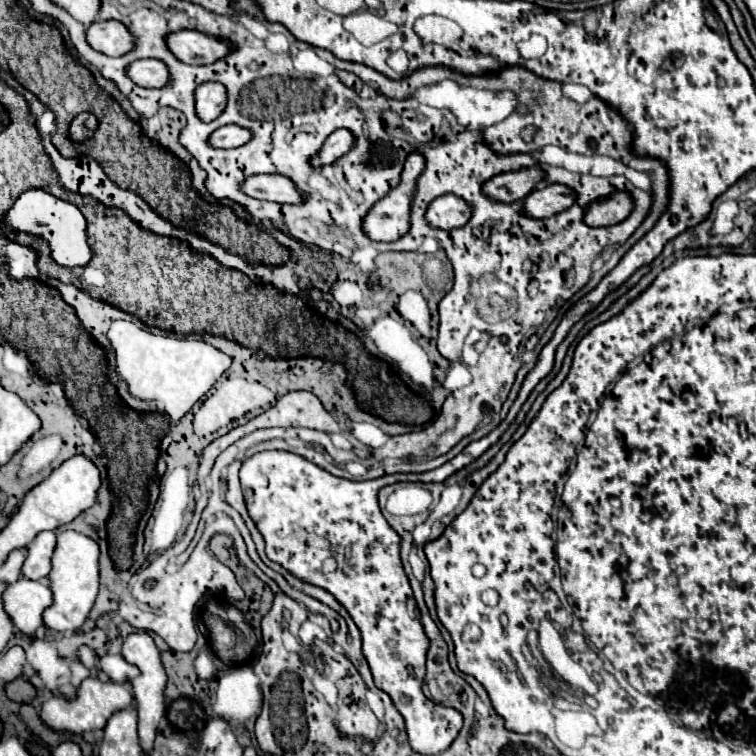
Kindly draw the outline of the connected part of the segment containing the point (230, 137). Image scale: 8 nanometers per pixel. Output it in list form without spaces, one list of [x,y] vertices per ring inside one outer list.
[[[224,125],[220,129],[216,129],[212,133],[210,143],[214,147],[222,147],[222,149],[230,149],[230,147],[240,147],[246,145],[252,139],[252,131],[240,125]]]

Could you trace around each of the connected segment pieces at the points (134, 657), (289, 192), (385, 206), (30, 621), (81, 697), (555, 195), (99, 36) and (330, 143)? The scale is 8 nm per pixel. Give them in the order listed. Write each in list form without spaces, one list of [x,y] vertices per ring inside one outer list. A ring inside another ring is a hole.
[[[146,631],[132,633],[124,639],[122,657],[128,663],[132,663],[140,669],[140,675],[132,679],[132,689],[134,689],[134,701],[136,701],[136,707],[138,707],[138,735],[140,735],[140,743],[142,743],[144,751],[148,753],[152,749],[158,725],[160,725],[162,717],[166,715],[164,689],[166,689],[168,677],[166,677],[166,671],[164,671],[164,665],[162,665],[162,659],[160,659],[160,651],[158,651],[154,639]]]
[[[254,175],[244,181],[244,193],[274,203],[304,203],[306,195],[286,175]]]
[[[418,151],[406,155],[402,179],[364,219],[364,233],[374,241],[396,241],[410,231],[410,209],[416,193],[416,179],[425,168],[425,158]]]
[[[26,577],[8,585],[4,591],[4,609],[12,617],[14,625],[26,635],[34,635],[44,627],[42,615],[52,603],[50,587]]]
[[[88,677],[76,689],[74,699],[66,699],[64,695],[54,695],[42,705],[42,721],[54,731],[70,731],[70,733],[84,733],[94,729],[104,729],[106,721],[112,713],[128,707],[132,703],[132,693],[126,685],[114,681],[100,681],[98,677]]]
[[[552,183],[552,185],[540,185],[536,191],[532,191],[522,207],[526,215],[532,215],[536,219],[546,219],[548,215],[556,215],[560,211],[566,211],[576,203],[576,193],[570,187]]]
[[[114,19],[92,23],[86,31],[86,39],[96,51],[110,57],[126,55],[128,51],[136,47],[134,35],[130,33],[130,29],[124,23],[114,21]]]
[[[336,129],[336,131],[326,139],[320,155],[316,155],[316,159],[312,159],[312,163],[316,163],[316,167],[334,163],[334,161],[340,159],[342,155],[346,155],[354,145],[356,145],[356,137],[352,135],[352,131],[348,131],[348,129]]]

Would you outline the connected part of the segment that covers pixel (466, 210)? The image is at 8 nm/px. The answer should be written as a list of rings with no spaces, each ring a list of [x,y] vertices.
[[[442,195],[434,199],[428,207],[428,223],[438,229],[454,229],[464,227],[472,217],[472,207],[458,195]]]

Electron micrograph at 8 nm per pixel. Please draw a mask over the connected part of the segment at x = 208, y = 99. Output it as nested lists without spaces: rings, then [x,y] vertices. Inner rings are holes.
[[[202,83],[196,89],[196,111],[204,121],[214,121],[220,113],[224,113],[226,103],[228,91],[222,83]]]

